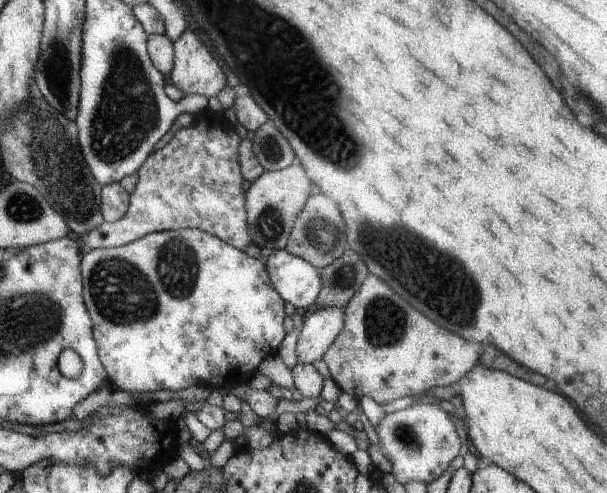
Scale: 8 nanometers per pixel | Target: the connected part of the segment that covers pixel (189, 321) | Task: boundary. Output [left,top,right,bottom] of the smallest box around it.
[82,228,285,391]

